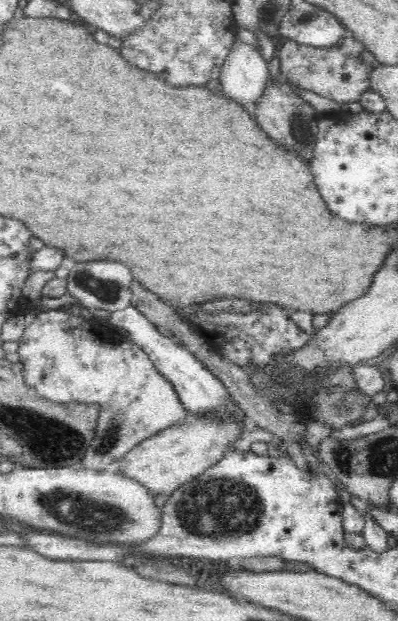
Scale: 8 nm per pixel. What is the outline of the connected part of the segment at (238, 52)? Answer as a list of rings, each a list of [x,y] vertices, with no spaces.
[[[236,42],[226,62],[222,65],[218,78],[220,85],[218,92],[226,101],[240,105],[246,112],[253,115],[256,105],[263,100],[269,88],[270,75],[268,73],[268,64],[258,54],[258,51],[244,42]]]

